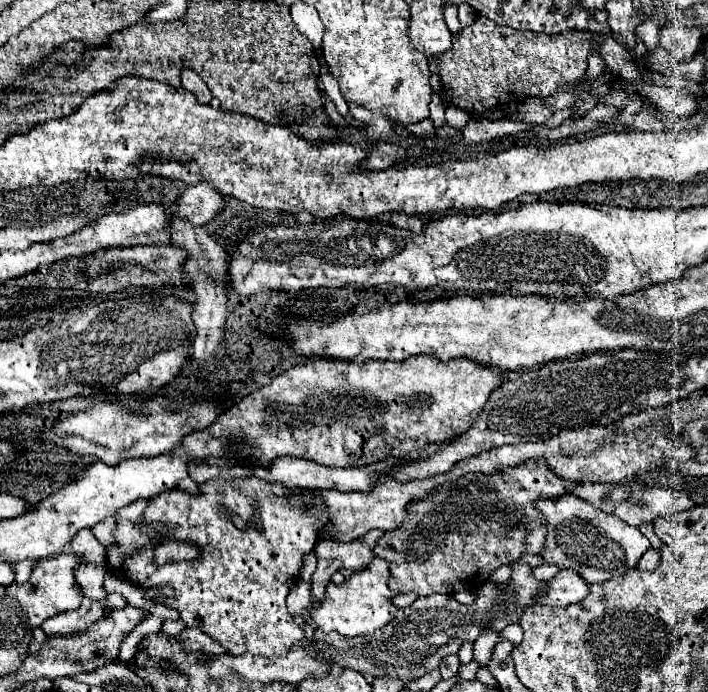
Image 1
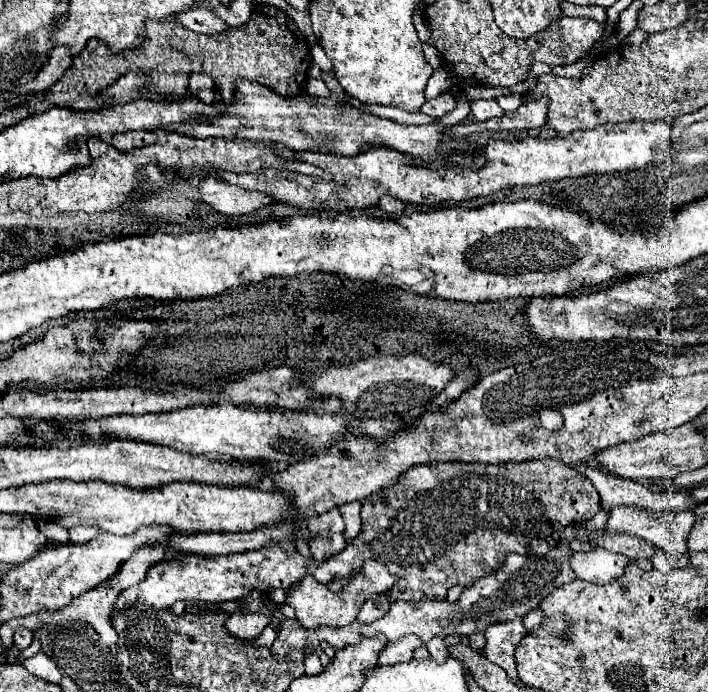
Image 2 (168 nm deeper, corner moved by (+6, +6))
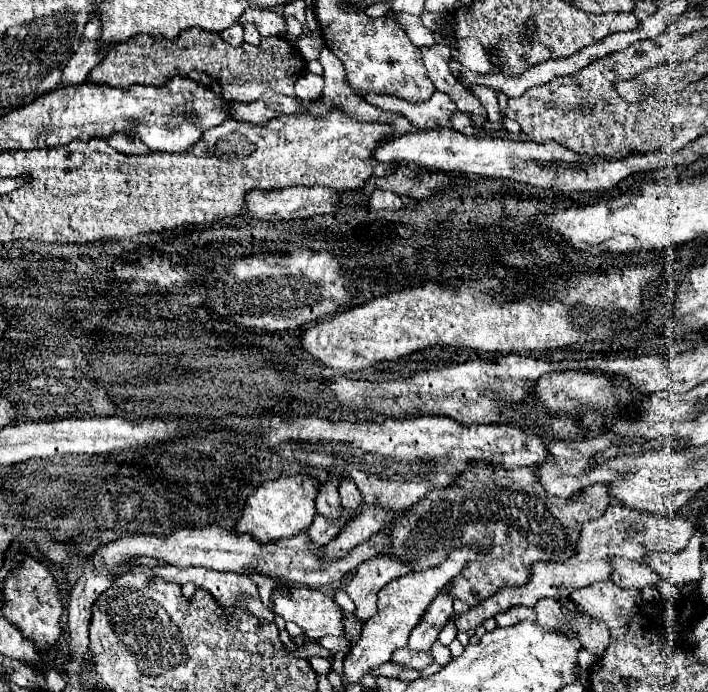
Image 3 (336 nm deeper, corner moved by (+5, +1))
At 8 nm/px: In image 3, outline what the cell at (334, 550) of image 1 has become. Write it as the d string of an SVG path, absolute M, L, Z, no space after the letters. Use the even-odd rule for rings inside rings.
M343 478L339 484L339 494L341 494L341 506L355 510L361 504L361 494L351 478Z

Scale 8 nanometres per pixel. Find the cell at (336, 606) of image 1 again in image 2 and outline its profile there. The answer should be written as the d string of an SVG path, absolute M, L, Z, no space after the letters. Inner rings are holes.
M368 559L368 563L364 563L364 567L360 571L356 571L348 579L348 583L344 585L344 589L338 591L338 593L334 593L326 585L318 583L312 575L306 575L302 579L302 585L288 597L288 605L292 605L296 609L298 621L308 629L310 627L320 627L320 625L344 627L344 625L350 625L350 623L356 621L358 611L360 611L360 607L366 599L370 599L376 593L386 593L394 583L396 583L396 577L388 573L384 563Z

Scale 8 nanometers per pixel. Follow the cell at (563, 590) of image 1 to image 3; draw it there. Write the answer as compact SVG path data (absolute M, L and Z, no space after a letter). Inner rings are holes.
M617 560L617 564L613 564L613 574L611 574L613 582L621 588L645 588L645 586L655 586L659 584L661 576L655 574L649 566L643 564L633 564L633 560Z

